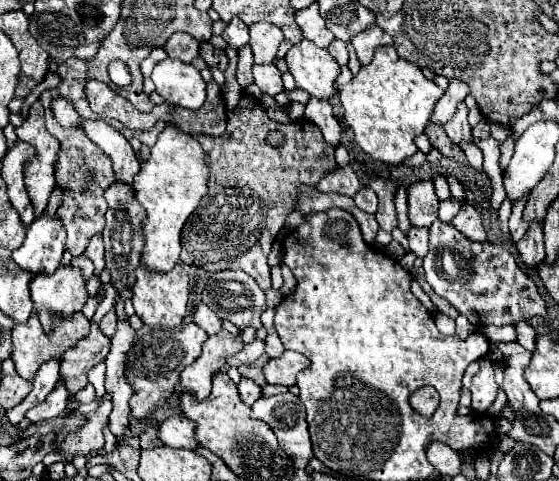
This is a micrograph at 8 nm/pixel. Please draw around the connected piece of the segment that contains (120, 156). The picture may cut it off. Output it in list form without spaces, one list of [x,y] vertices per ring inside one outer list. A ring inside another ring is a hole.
[[[103,120],[83,122],[83,128],[87,136],[113,160],[113,170],[117,180],[133,184],[133,176],[139,172],[141,166],[129,140]]]

